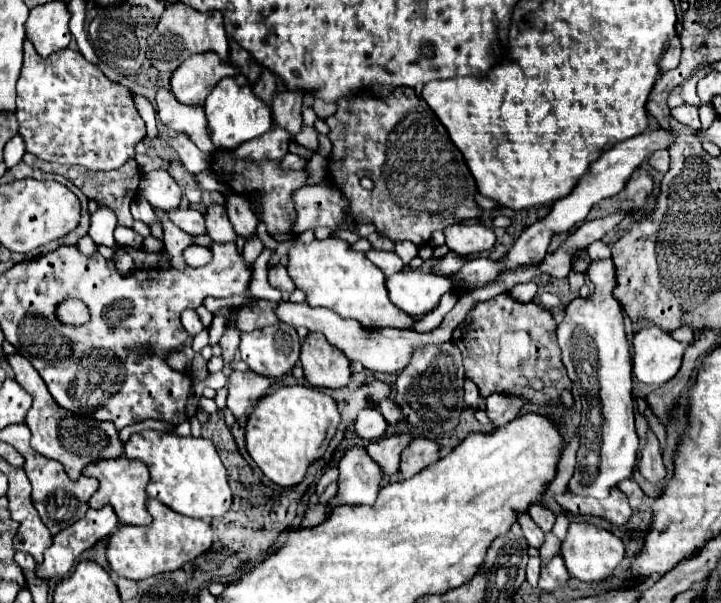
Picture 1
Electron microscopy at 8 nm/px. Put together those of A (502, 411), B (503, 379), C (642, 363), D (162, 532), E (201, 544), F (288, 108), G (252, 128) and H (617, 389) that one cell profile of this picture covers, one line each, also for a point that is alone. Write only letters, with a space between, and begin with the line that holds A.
A
B
C
D E
F
G
H

